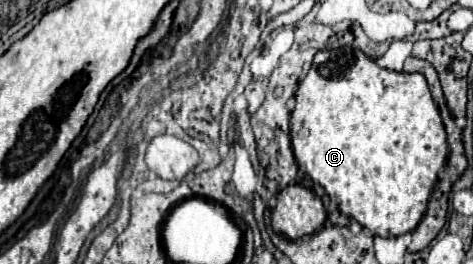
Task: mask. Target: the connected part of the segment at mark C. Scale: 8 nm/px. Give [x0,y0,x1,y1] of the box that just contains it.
[291,47,449,237]

